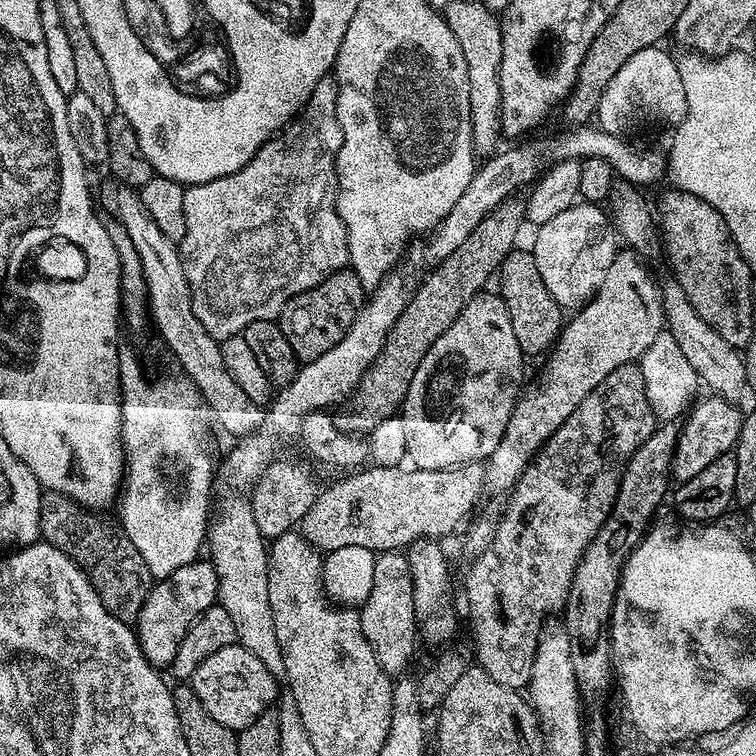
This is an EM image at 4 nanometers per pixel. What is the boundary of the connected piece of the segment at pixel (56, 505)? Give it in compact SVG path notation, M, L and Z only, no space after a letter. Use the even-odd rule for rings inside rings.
M47 490L40 493L40 535L47 543L53 544L71 555L88 580L94 586L102 606L124 624L135 625L140 617L143 603L150 594L154 581L142 554L134 550L134 542L124 535L115 523L103 520L99 511L84 508L61 492Z

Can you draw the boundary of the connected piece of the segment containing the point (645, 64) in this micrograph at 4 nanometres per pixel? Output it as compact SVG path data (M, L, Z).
M663 47L647 48L638 50L634 58L630 58L623 64L622 70L610 78L606 90L602 92L602 98L596 107L595 123L602 131L608 131L614 136L627 133L627 128L632 128L635 124L644 124L649 120L652 124L669 124L675 126L681 124L686 118L686 86L682 86L682 74L679 63L668 52L663 52Z

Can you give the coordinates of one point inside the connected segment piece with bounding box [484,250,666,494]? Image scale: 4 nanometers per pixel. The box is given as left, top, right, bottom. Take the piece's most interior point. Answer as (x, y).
(616, 326)

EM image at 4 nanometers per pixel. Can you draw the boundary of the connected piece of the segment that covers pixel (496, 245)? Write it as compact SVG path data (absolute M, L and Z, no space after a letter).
M519 195L507 196L494 211L482 218L482 222L478 222L478 226L474 226L474 234L470 234L470 238L466 238L466 242L462 242L462 246L458 246L458 250L454 250L454 254L450 254L442 263L431 269L425 280L419 281L406 310L402 310L402 314L398 316L398 322L394 322L376 363L362 377L359 388L348 397L343 405L344 413L335 417L339 428L357 434L371 434L384 420L393 419L401 411L402 401L406 398L406 390L410 390L410 382L414 382L414 370L418 370L422 358L426 358L426 350L430 350L430 346L434 346L434 342L438 342L438 338L442 338L442 334L451 326L454 318L458 318L458 314L462 314L464 307L485 291L484 283L491 276L493 279L501 262L517 247L516 231L522 226L525 227L526 224L524 205L525 201Z

